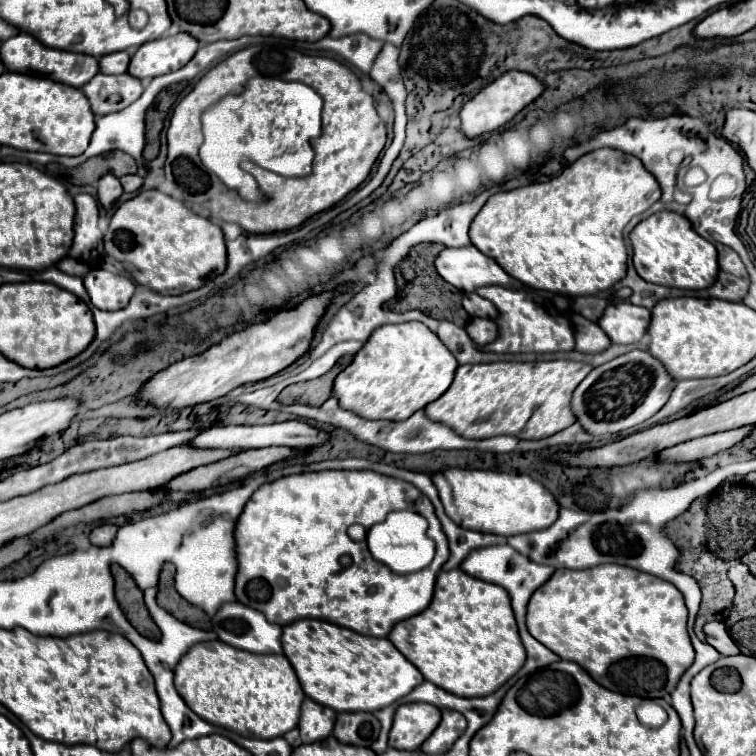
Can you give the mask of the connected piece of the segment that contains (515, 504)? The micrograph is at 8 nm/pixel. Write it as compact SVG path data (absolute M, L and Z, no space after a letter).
M443 469L433 473L431 479L439 491L445 513L465 529L511 537L545 529L555 523L559 513L555 497L529 475L481 469Z

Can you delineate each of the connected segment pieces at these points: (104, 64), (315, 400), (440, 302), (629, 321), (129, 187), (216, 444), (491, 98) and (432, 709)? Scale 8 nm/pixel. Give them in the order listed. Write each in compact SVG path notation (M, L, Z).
M127 51L109 53L99 59L99 71L105 75L121 75L127 71L129 61L131 61L131 55Z
M343 357L335 363L333 369L329 369L325 375L313 379L313 381L305 381L305 383L295 383L289 385L281 391L279 395L279 403L283 405L291 405L291 403L305 403L305 405L321 405L331 397L331 387L335 377L351 363L353 357Z
M421 243L417 247L413 247L413 251L403 259L403 263L397 267L397 289L399 289L399 297L403 303L403 311L409 309L419 309L425 315L431 315L435 319L449 319L451 323L457 323L459 327L465 327L469 321L469 315L465 313L461 299L463 293L459 289L455 289L451 283L447 283L445 279L441 279L441 275L437 275L437 271L433 273L433 261L435 257L443 251L443 245L435 245L435 243Z
M615 303L605 309L603 317L599 319L599 325L611 337L613 343L629 345L637 343L645 335L649 321L649 309L631 303Z
M125 175L121 177L121 185L127 193L133 193L133 191L139 191L141 185L143 185L143 179L139 175Z
M285 421L285 423L273 423L273 425L253 425L253 427L237 427L237 425L213 425L197 433L193 439L189 439L189 447L201 447L201 449L255 449L255 447L271 447L271 445L285 445L285 447L313 447L327 439L327 433L317 431L301 421Z
M507 71L503 73L499 79L495 79L493 83L485 85L475 97L471 97L461 113L459 113L459 119L461 119L461 127L459 131L467 137L467 139L475 139L483 133L491 133L491 131L497 131L501 129L505 123L509 123L523 107L527 107L531 101L535 101L541 93L543 93L545 85L541 79L529 75L529 73L523 73L523 71Z
M407 703L395 713L389 733L389 747L413 751L437 729L441 709L429 703Z

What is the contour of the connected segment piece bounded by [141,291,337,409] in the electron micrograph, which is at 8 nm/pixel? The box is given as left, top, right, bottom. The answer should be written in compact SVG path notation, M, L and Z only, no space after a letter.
M323 291L319 295L311 295L291 309L281 309L261 323L253 323L243 331L227 335L221 343L211 345L199 355L173 363L171 367L149 379L149 383L145 383L145 387L141 389L141 401L153 403L163 409L189 407L223 397L239 385L277 375L309 351L313 333L335 293L337 291Z

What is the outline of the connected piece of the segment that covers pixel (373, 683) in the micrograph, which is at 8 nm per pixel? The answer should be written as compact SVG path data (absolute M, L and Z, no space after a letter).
M293 621L283 627L281 643L305 695L317 703L333 707L335 711L383 709L405 697L423 681L419 669L409 663L389 639L365 637L329 621Z

